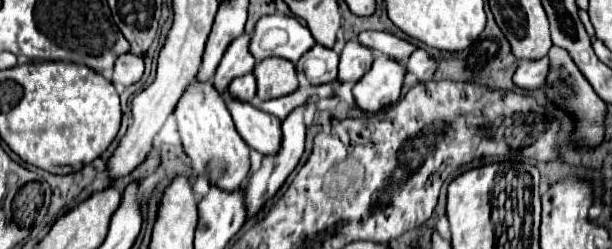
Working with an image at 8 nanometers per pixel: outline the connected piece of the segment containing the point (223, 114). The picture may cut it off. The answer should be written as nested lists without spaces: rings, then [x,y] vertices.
[[[194,81],[178,101],[174,115],[184,151],[190,157],[194,171],[206,177],[210,185],[216,185],[228,193],[238,191],[250,175],[250,147],[244,143],[244,139],[240,139],[232,117],[228,115],[228,107],[214,85]]]

